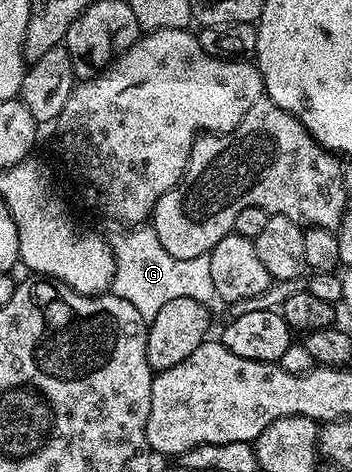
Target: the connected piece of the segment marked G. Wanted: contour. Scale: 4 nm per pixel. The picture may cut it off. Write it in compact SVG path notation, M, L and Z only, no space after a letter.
M131 226L120 234L116 240L110 241L111 250L115 254L115 278L110 291L120 296L145 321L152 320L165 306L165 302L173 302L173 298L193 298L204 302L216 299L213 290L213 278L209 271L209 255L197 258L173 258L165 246L161 246L161 238L157 238L154 227Z

